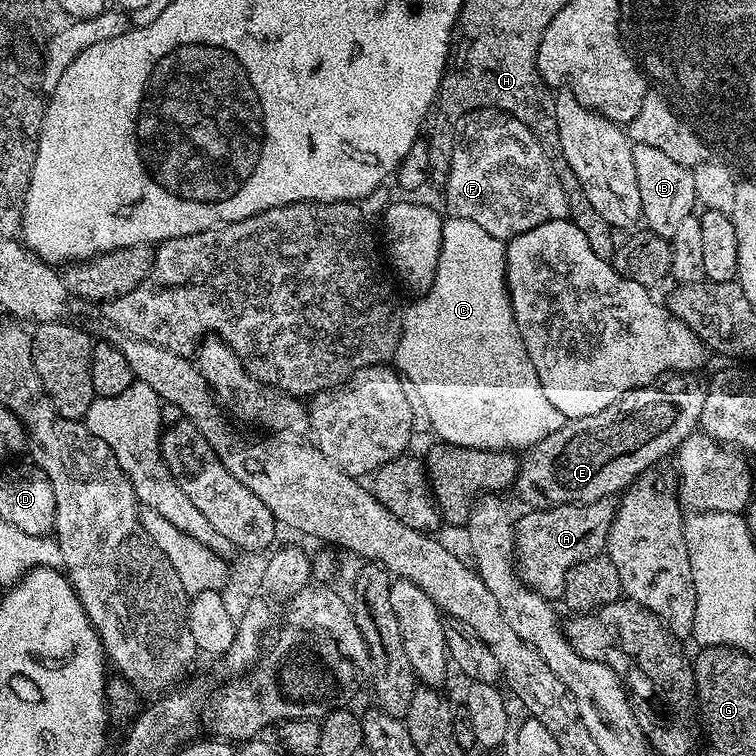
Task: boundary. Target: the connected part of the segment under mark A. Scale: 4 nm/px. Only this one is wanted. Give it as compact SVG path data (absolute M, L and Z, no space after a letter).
M602 499L594 500L591 504L558 504L554 508L525 511L516 529L516 551L518 571L529 588L553 602L563 597L566 574L569 570L578 562L586 562L591 556L599 556L605 551L614 515L613 505L608 503L607 499Z

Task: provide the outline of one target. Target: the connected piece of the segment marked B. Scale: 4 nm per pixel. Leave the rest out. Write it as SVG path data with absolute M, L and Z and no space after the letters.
M633 143L634 178L638 178L638 194L642 198L640 215L647 231L670 238L681 221L694 212L698 201L694 190L692 168L679 165L657 147Z

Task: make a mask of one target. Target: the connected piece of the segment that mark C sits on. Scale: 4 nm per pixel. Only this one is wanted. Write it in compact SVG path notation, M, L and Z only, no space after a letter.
M449 215L442 226L442 250L438 254L434 282L428 292L403 309L404 325L394 367L410 385L422 412L424 407L433 430L440 435L437 437L459 448L527 450L566 422L564 416L550 406L536 377L534 362L530 362L522 342L518 322L514 322L508 282L504 279L505 247L505 241L486 234L486 230L470 222L470 218Z

